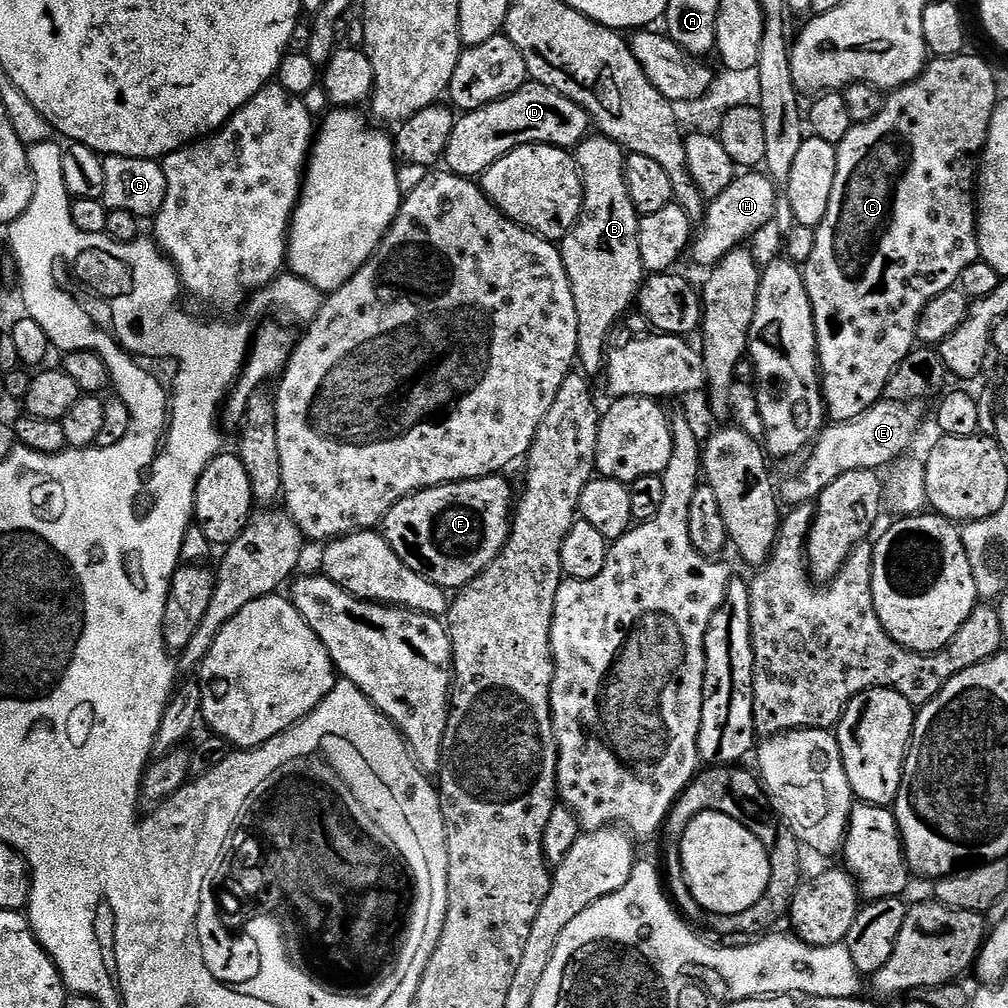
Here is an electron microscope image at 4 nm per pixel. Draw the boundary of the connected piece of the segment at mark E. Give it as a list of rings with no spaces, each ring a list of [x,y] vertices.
[[[885,399],[850,422],[829,423],[811,445],[804,469],[797,476],[790,477],[784,485],[779,485],[779,499],[788,506],[807,504],[815,501],[835,479],[844,474],[883,470],[891,460],[899,461],[899,456],[911,446],[920,428],[920,407],[916,402]]]

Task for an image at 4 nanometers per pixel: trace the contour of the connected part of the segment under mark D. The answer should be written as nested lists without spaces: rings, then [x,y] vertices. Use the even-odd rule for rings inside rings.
[[[529,82],[498,102],[463,113],[450,134],[443,163],[455,176],[479,178],[498,158],[510,154],[510,150],[527,144],[553,144],[572,150],[589,132],[590,117],[584,109],[546,86]]]

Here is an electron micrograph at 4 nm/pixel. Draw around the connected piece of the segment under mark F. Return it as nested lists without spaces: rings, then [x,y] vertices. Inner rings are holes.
[[[503,475],[440,484],[402,498],[384,515],[384,540],[414,570],[445,590],[464,588],[504,549],[512,531],[514,492]]]

